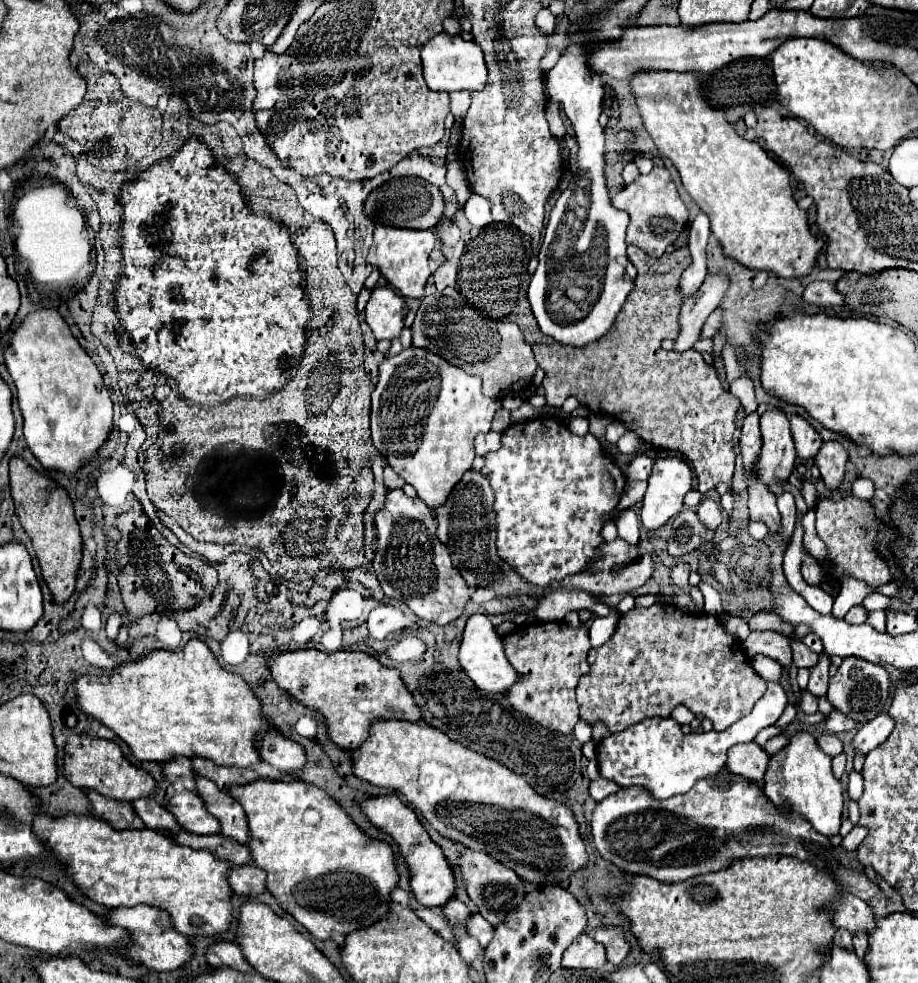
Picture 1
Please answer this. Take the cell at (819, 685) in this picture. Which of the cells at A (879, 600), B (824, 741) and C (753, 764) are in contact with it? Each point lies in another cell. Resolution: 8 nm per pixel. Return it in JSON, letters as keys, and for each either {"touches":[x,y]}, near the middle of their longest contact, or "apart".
{"A":"apart","B":"apart","C":"apart"}

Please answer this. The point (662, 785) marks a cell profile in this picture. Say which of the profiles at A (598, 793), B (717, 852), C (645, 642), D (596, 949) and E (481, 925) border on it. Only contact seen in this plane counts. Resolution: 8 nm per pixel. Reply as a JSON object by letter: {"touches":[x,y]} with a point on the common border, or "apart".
{"A":{"touches":[611,780]},"B":{"touches":[672,796]},"C":{"touches":[746,714]},"D":"apart","E":"apart"}

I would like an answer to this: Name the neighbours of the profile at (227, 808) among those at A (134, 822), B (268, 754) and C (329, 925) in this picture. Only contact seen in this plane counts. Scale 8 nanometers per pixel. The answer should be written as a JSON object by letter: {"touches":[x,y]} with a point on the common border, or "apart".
{"A":"apart","B":"apart","C":{"touches":[243,812]}}

